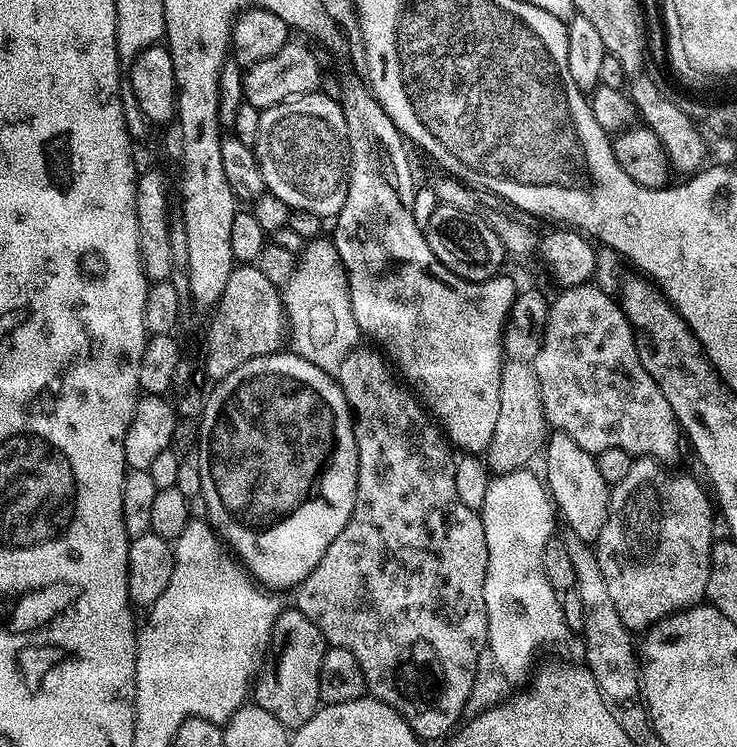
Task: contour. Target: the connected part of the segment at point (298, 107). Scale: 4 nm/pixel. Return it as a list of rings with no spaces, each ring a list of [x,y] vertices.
[[[323,91],[311,92],[309,96],[294,96],[273,108],[263,109],[254,151],[265,189],[271,195],[282,198],[289,209],[310,210],[310,214],[318,214],[322,218],[335,218],[342,210],[348,193],[348,135],[343,107],[324,95]]]

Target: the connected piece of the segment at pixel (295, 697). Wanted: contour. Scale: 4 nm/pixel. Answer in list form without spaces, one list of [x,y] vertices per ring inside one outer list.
[[[288,606],[280,613],[276,620],[274,633],[274,656],[276,652],[276,672],[272,668],[265,667],[259,673],[254,684],[254,700],[262,706],[262,710],[270,710],[278,722],[282,722],[285,728],[295,730],[301,728],[310,718],[314,718],[317,708],[321,707],[320,698],[320,671],[322,670],[322,658],[330,645],[324,639],[322,630],[306,614],[302,614],[295,606]]]

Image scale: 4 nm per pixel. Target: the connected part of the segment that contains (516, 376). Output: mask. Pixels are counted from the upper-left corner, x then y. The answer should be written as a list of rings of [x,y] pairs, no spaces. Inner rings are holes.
[[[522,360],[503,361],[500,370],[500,389],[498,390],[498,423],[494,425],[494,438],[490,438],[490,446],[486,453],[486,463],[493,473],[518,472],[529,467],[532,459],[541,455],[550,435],[548,419],[542,410],[542,390],[538,386],[538,374],[531,363]]]

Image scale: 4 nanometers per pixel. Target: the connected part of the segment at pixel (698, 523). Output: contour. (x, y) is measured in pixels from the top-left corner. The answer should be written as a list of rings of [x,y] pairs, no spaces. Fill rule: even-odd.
[[[650,456],[633,459],[630,474],[611,489],[608,517],[602,526],[602,534],[594,541],[602,578],[606,578],[610,598],[614,606],[618,606],[618,618],[622,618],[629,630],[647,630],[663,616],[699,605],[706,596],[714,545],[714,504],[703,483],[700,485],[684,472],[667,472],[663,466],[659,459]]]

